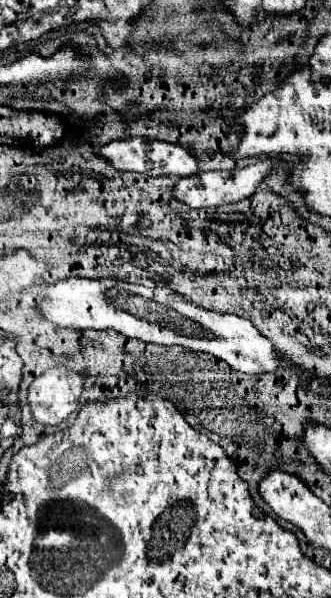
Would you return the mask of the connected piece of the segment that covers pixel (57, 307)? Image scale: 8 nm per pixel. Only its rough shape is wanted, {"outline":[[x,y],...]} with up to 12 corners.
{"outline":[[71,277],[37,289],[59,327],[205,351],[247,375],[283,355],[249,319],[167,285]]}

